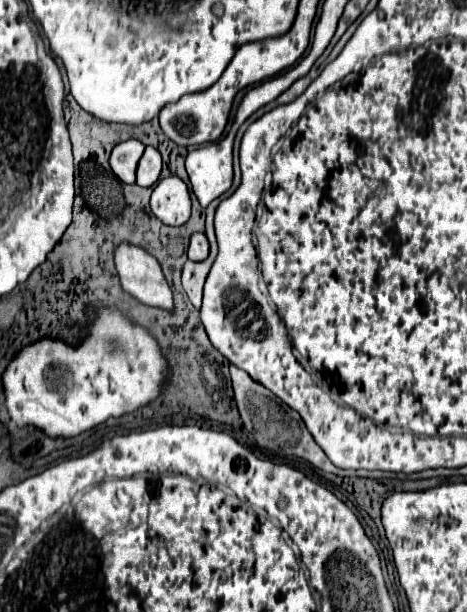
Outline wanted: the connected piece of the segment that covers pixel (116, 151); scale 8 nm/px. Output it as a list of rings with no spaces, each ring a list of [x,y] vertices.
[[[125,140],[113,148],[109,166],[123,184],[135,184],[135,170],[143,150],[145,146],[139,140]]]

